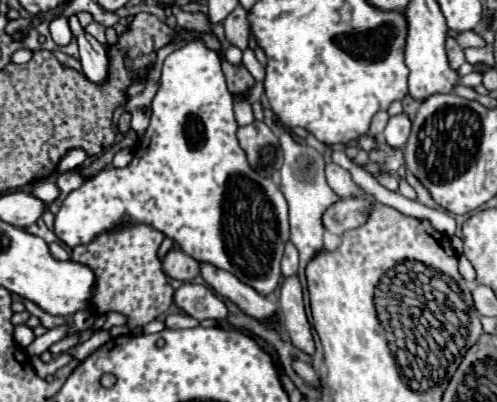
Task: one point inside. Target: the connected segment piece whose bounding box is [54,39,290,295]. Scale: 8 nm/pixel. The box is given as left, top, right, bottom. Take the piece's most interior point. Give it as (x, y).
(189, 178)

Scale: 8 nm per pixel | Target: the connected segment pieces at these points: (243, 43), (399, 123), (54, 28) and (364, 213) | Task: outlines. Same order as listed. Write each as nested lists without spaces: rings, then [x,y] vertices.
[[[236,7],[224,21],[224,31],[226,31],[226,39],[230,41],[230,45],[236,45],[238,49],[248,49],[250,45],[250,25],[246,19],[246,9],[244,7]]]
[[[406,113],[390,117],[384,129],[384,141],[390,143],[390,147],[402,147],[408,135],[410,135],[410,117]]]
[[[60,17],[60,19],[54,19],[54,21],[50,23],[50,31],[52,31],[52,37],[54,37],[54,41],[56,41],[58,47],[66,47],[66,45],[70,45],[70,41],[74,39],[68,19],[62,19],[62,17]]]
[[[348,197],[338,201],[330,211],[324,215],[324,247],[327,250],[334,250],[341,244],[344,231],[356,229],[364,225],[372,213],[374,201],[370,197]]]

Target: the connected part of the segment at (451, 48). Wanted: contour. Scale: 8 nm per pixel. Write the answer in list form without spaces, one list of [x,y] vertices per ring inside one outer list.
[[[452,37],[446,39],[446,53],[448,53],[448,61],[450,61],[452,69],[458,69],[464,63],[464,51],[456,43],[456,39],[452,39]]]

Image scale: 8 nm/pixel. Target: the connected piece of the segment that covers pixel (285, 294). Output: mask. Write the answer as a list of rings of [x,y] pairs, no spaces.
[[[298,275],[286,277],[280,287],[280,311],[284,317],[284,329],[290,337],[290,341],[308,355],[314,355],[314,339],[312,329],[306,319],[304,311],[304,299],[302,299],[302,283]]]

